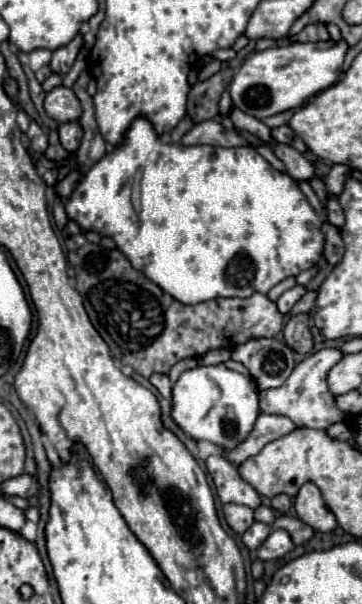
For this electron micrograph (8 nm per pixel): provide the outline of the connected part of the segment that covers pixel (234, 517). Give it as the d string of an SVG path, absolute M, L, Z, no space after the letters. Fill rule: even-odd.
M224 504L222 512L224 512L228 526L238 534L248 530L254 522L254 510L248 506L242 506L242 504Z

